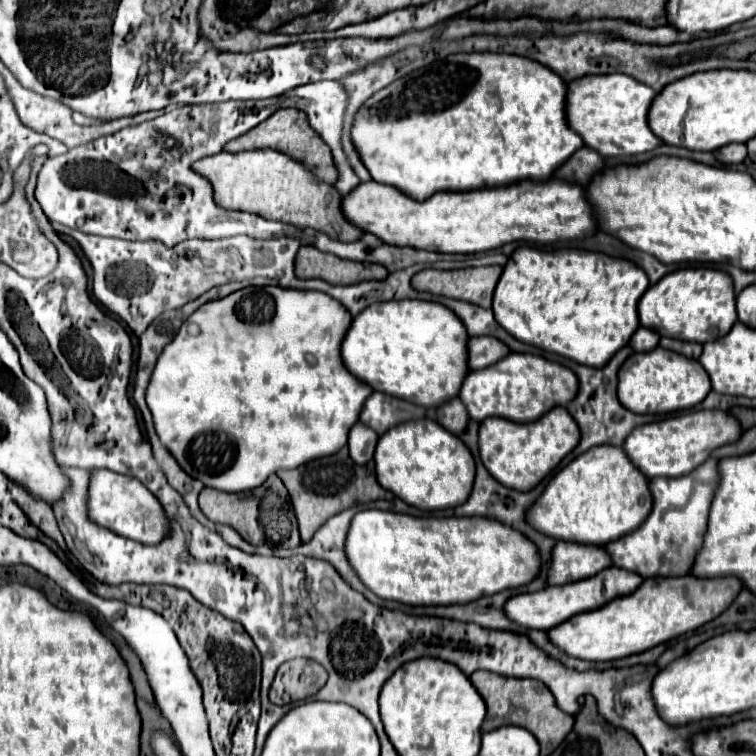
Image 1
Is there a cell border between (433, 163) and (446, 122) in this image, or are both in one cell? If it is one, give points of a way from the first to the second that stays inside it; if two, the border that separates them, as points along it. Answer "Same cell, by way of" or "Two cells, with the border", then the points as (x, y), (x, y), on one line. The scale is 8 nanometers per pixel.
Same cell, by way of (431, 142)

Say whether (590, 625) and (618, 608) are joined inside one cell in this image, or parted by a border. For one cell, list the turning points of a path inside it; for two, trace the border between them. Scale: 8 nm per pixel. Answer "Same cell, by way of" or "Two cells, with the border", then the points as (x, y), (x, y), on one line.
Same cell, by way of (604, 615)

